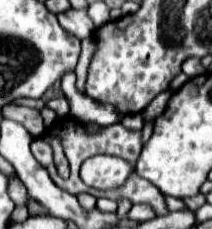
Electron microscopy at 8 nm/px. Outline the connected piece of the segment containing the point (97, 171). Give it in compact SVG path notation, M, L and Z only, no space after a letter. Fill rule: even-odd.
M95 155L87 159L81 167L83 183L95 189L119 187L127 181L129 173L131 173L131 165L127 161L109 155Z

